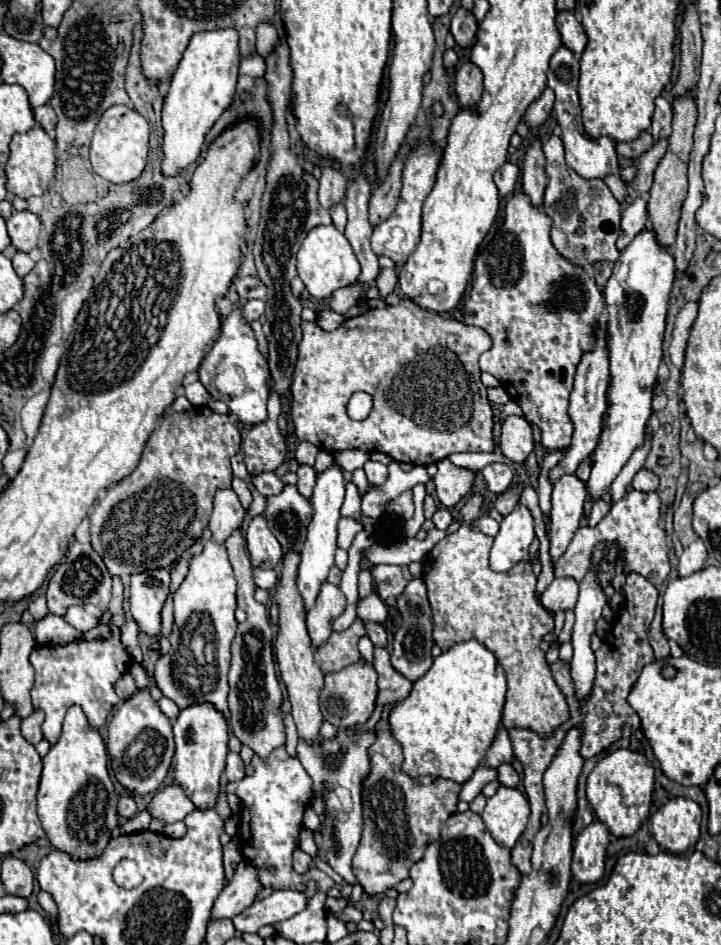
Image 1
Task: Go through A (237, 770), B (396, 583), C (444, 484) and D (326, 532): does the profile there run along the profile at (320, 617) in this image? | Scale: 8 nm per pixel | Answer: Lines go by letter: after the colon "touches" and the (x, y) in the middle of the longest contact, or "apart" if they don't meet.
A: apart
B: apart
C: apart
D: touches (316, 597)

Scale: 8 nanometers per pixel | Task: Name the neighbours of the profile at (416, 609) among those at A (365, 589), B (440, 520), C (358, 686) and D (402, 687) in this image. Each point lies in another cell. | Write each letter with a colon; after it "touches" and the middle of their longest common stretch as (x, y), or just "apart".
A: apart
B: apart
C: apart
D: touches (397, 670)

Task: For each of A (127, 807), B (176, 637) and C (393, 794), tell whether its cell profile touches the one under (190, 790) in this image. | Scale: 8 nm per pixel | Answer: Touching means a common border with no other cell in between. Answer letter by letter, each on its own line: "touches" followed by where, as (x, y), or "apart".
A: apart
B: touches (209, 705)
C: apart

